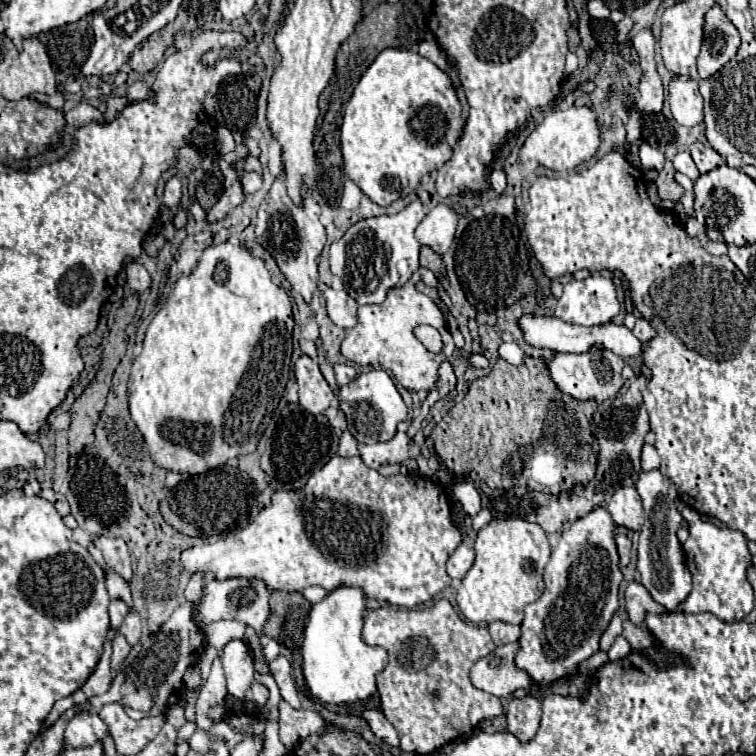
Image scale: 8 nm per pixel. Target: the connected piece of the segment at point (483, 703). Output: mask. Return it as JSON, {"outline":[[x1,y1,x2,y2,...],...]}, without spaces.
{"outline":[[446,599,436,600,430,607,370,610,364,615,362,639,388,651,390,663,378,673,376,685,380,709,396,727,402,751,430,755,442,745,470,735,480,721,504,715,500,699,476,689,468,677,470,667,496,647,488,627,468,625]]}

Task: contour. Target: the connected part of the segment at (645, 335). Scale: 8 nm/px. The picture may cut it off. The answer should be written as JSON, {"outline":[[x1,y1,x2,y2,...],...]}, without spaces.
{"outline":[[640,317,640,319,636,319,636,327,632,329,632,333,634,333,642,343,646,343,646,341,650,341,650,339,656,335,656,329,654,329,644,317]]}

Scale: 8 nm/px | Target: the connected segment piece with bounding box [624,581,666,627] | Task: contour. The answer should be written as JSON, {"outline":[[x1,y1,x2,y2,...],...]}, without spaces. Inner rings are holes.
{"outline":[[630,581,628,587,626,587,626,593,624,593,624,599,626,599,626,611,628,611,628,617,632,623,636,623,638,627,646,627,644,625,644,615,646,613,664,613,666,609,662,609,662,605,658,605,648,589,640,583,640,581]]}

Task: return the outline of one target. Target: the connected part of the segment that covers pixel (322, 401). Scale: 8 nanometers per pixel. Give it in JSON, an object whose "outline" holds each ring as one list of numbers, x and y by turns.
{"outline":[[302,355,294,365,294,375,298,383,300,407,312,415,324,413,334,399,334,391,322,377,318,361,310,359,308,355]]}

